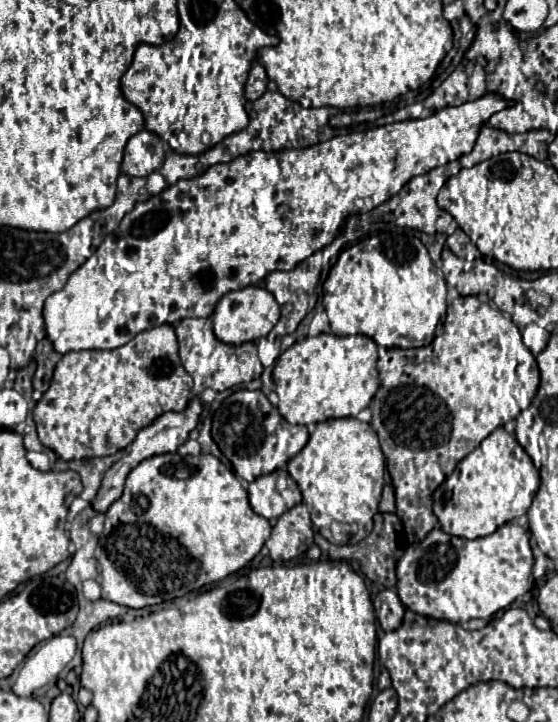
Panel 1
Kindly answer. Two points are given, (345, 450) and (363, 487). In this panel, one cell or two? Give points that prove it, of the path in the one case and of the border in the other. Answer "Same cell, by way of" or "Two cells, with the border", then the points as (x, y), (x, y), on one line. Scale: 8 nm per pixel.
Same cell, by way of (352, 470)

